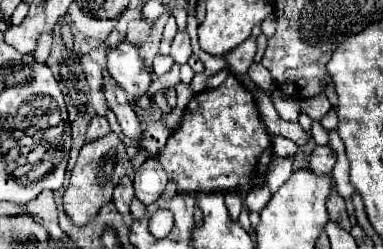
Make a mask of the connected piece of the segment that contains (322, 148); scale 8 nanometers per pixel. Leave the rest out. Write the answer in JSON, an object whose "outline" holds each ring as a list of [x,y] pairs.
{"outline":[[[316,145],[310,157],[310,169],[314,173],[332,173],[336,163],[336,151],[328,145]]]}

